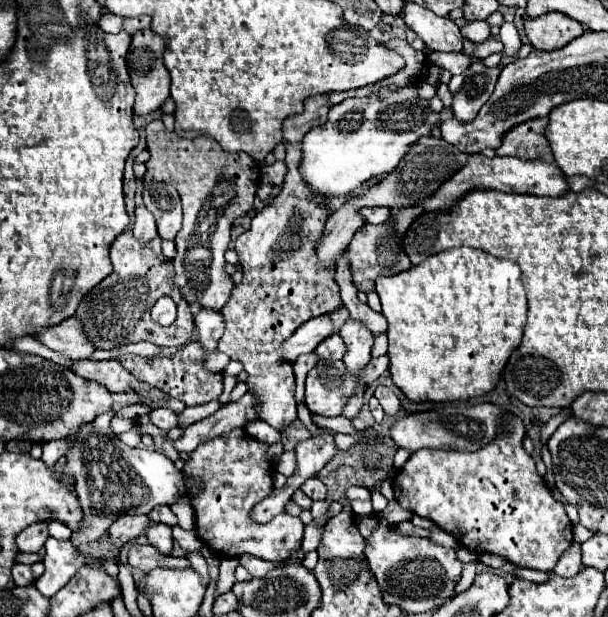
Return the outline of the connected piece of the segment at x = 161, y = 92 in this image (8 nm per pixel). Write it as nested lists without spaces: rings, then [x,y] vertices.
[[[151,29],[137,31],[137,35],[131,37],[131,47],[127,51],[127,69],[131,75],[131,83],[137,91],[137,99],[135,99],[135,107],[133,107],[137,115],[145,115],[145,113],[159,109],[161,103],[169,97],[171,77],[163,65],[163,51],[165,51],[165,41],[161,37],[157,37]]]

